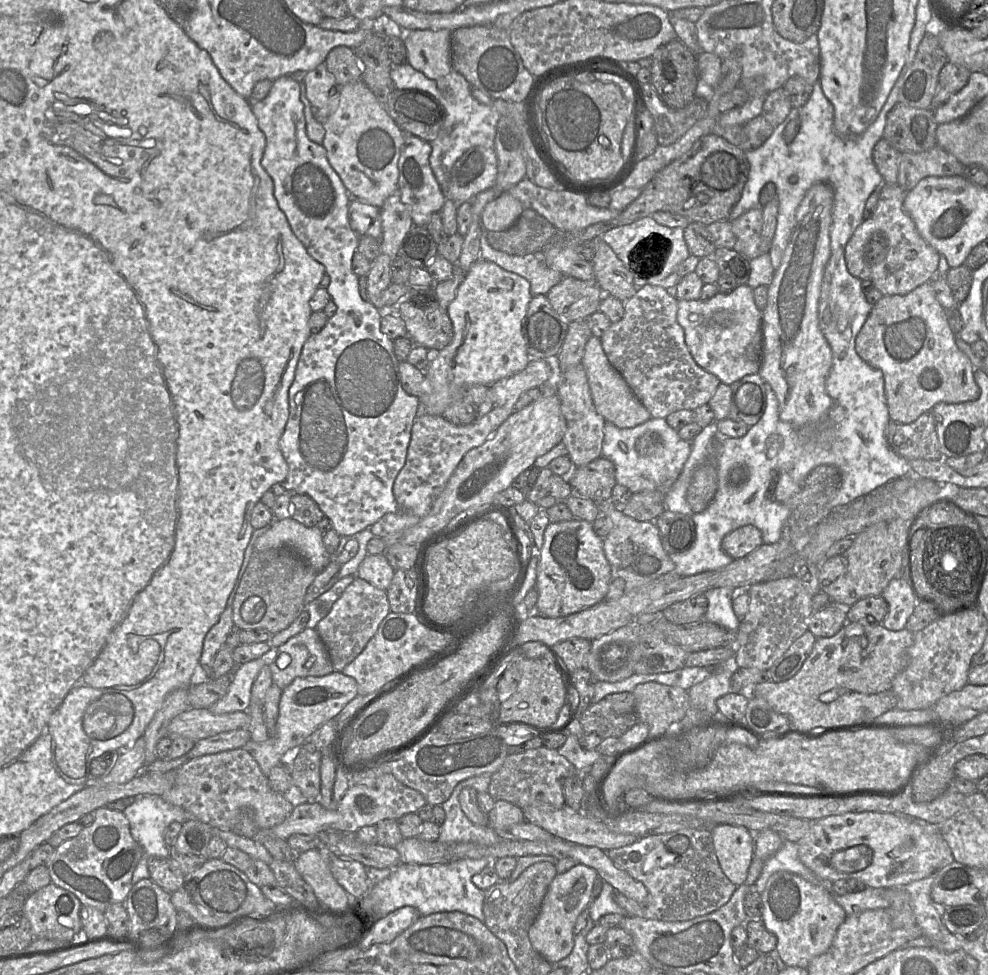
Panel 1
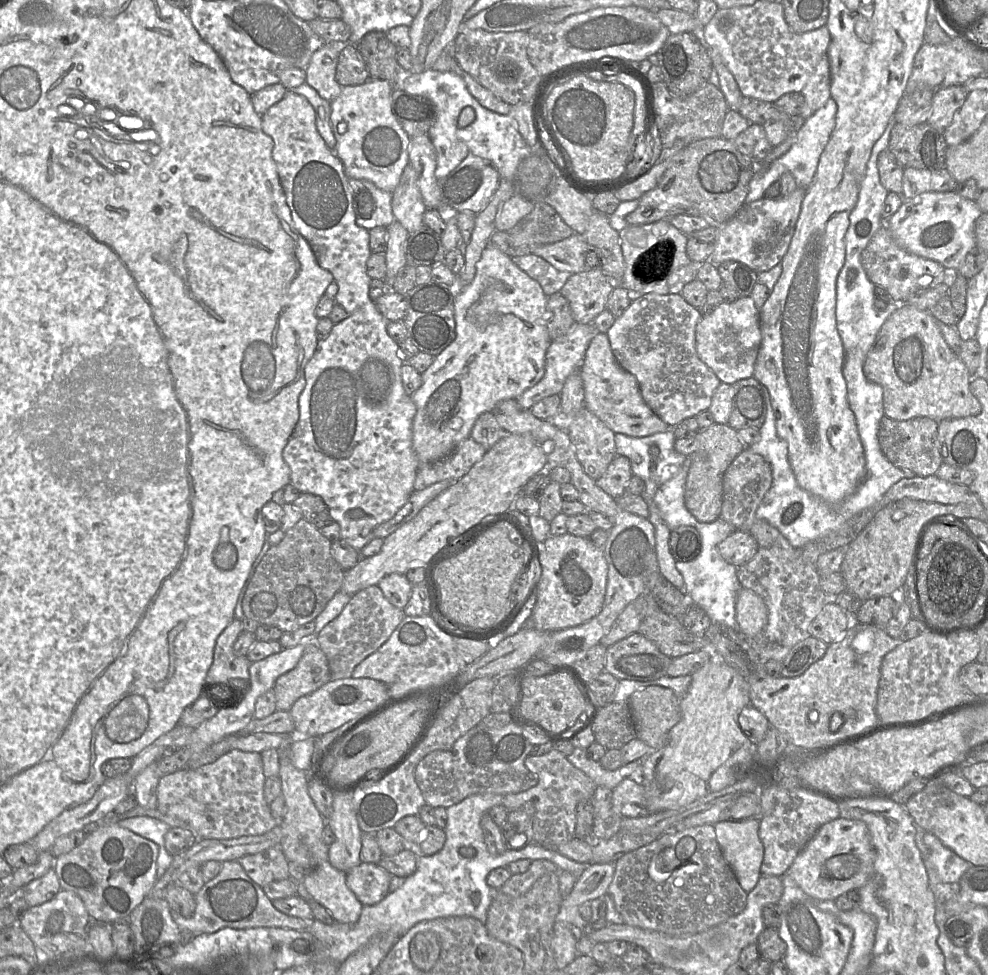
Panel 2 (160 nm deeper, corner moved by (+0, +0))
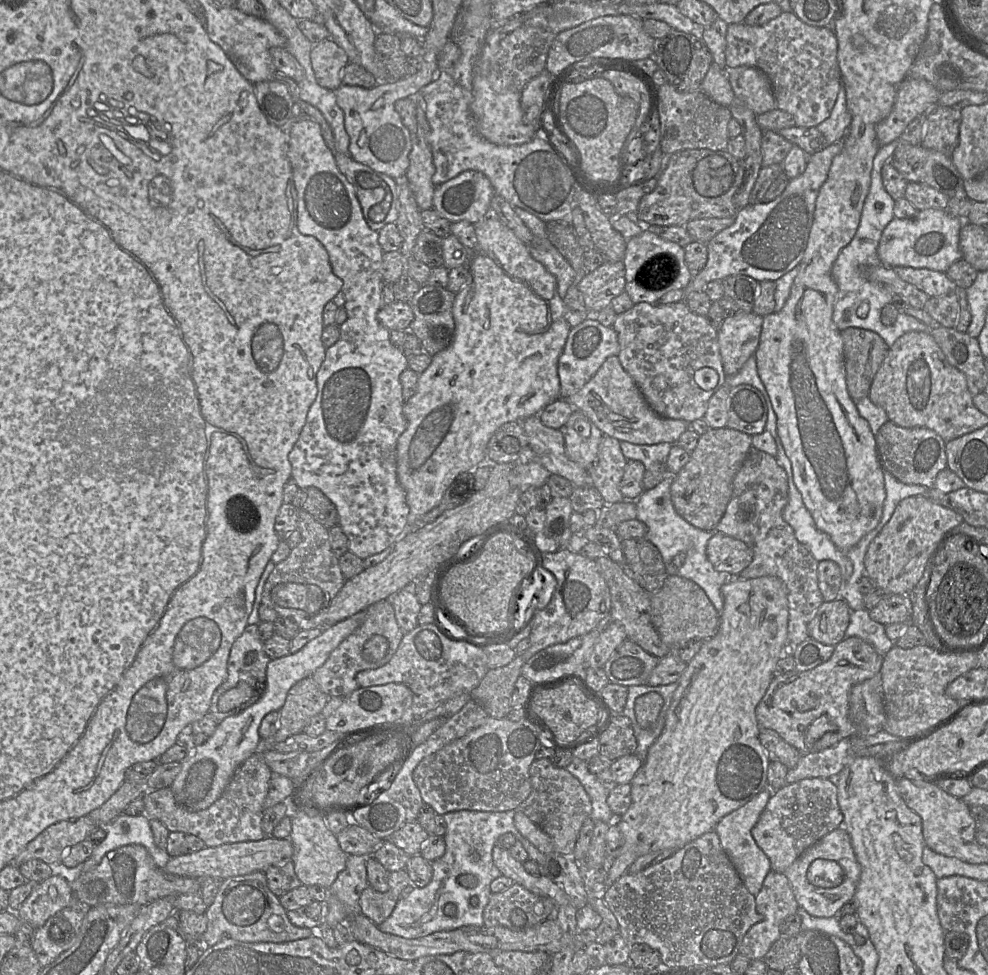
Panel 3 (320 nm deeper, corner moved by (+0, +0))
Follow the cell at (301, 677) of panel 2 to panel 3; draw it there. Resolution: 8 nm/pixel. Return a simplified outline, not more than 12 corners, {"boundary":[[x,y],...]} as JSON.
{"boundary":[[312,676],[289,690],[278,731],[260,739],[256,752],[303,733],[329,698]]}

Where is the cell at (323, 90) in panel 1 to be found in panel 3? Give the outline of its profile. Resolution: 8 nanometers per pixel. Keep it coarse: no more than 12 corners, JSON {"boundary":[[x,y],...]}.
{"boundary":[[331,38],[312,48],[317,83],[336,91],[349,62]]}

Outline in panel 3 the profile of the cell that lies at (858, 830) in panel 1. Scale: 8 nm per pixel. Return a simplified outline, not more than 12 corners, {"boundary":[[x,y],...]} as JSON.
{"boundary":[[841,826],[783,874],[800,907],[834,917],[861,868]]}

